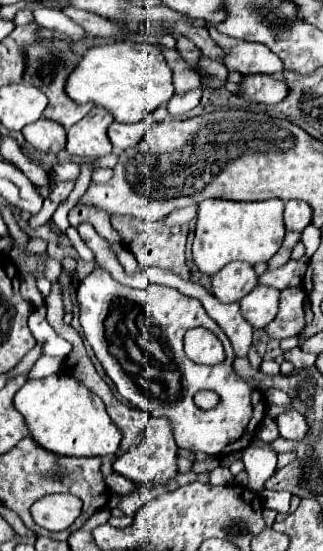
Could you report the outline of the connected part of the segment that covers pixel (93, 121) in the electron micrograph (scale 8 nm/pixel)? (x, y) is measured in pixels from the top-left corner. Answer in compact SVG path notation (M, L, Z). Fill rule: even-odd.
M93 107L85 121L67 129L67 151L77 157L101 159L111 153L113 145L107 135L107 127L113 123L113 115L101 107Z

